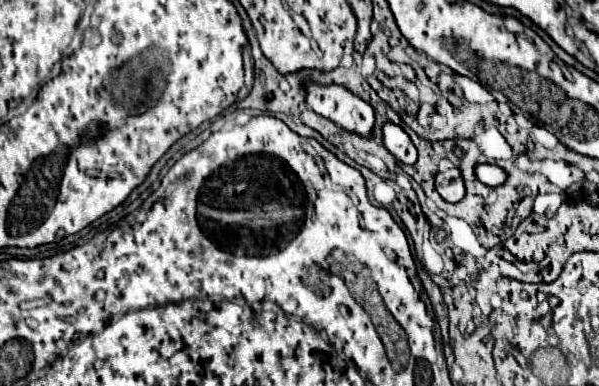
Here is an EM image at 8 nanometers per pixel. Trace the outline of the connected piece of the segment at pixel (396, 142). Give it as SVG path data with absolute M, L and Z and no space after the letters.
M386 123L384 125L384 145L386 149L402 163L406 165L414 165L416 163L416 149L414 143L410 141L410 137L404 133L402 127Z

